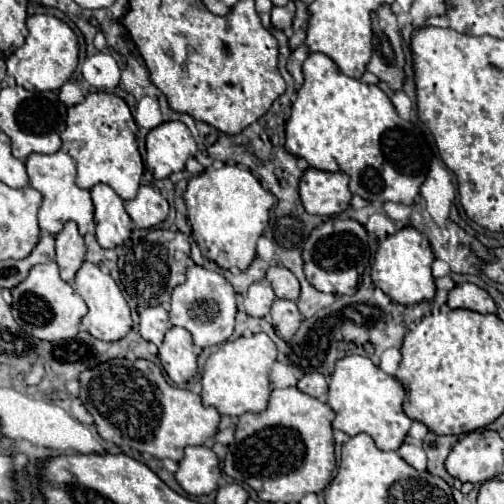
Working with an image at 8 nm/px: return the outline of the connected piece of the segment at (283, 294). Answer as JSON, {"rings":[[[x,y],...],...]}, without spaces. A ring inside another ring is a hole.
{"rings":[[[270,266],[266,272],[266,280],[272,284],[274,294],[286,300],[298,300],[300,284],[298,278],[284,266]]]}

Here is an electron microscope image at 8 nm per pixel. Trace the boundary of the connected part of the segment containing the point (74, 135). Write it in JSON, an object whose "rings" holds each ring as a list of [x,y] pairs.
{"rings":[[[94,92],[88,94],[82,104],[68,108],[66,130],[60,134],[60,138],[64,146],[68,146],[68,154],[78,164],[76,184],[80,188],[90,190],[92,186],[102,182],[114,188],[114,192],[120,198],[124,200],[134,198],[144,172],[142,156],[136,144],[136,132],[138,126],[130,114],[128,104],[116,94]]]}

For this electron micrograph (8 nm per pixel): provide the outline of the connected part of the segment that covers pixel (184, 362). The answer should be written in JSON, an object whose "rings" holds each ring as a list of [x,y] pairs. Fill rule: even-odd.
{"rings":[[[174,326],[168,330],[168,334],[160,346],[158,358],[160,358],[166,374],[170,376],[170,380],[176,384],[188,382],[198,372],[192,336],[190,336],[190,332],[186,332],[186,328]]]}

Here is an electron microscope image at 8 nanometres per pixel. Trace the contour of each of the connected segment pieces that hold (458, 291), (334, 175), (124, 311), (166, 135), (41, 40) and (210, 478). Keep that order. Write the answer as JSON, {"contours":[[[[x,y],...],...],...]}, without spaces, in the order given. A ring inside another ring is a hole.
{"contours":[[[[470,282],[454,286],[448,292],[448,306],[450,308],[468,308],[468,310],[482,312],[482,314],[496,312],[496,306],[494,306],[494,300],[490,298],[490,294]]],[[[308,168],[300,180],[300,198],[310,214],[318,216],[338,216],[350,206],[352,192],[348,190],[348,176],[344,172],[324,172],[316,168]]],[[[84,262],[74,278],[74,290],[84,298],[88,306],[88,314],[82,318],[82,324],[94,338],[104,340],[104,342],[116,342],[116,340],[122,340],[130,332],[132,328],[130,308],[126,304],[123,290],[114,282],[110,274],[102,272],[92,262]]],[[[164,122],[146,136],[146,166],[156,180],[182,172],[188,158],[196,154],[196,142],[182,122]]],[[[32,14],[26,20],[26,26],[30,30],[26,42],[22,48],[18,48],[8,60],[8,76],[14,78],[14,82],[30,92],[38,90],[60,90],[62,84],[66,84],[76,66],[78,66],[78,36],[70,26],[50,14]]],[[[188,446],[184,460],[178,462],[176,480],[190,496],[206,496],[220,486],[220,462],[208,446]]]]}

